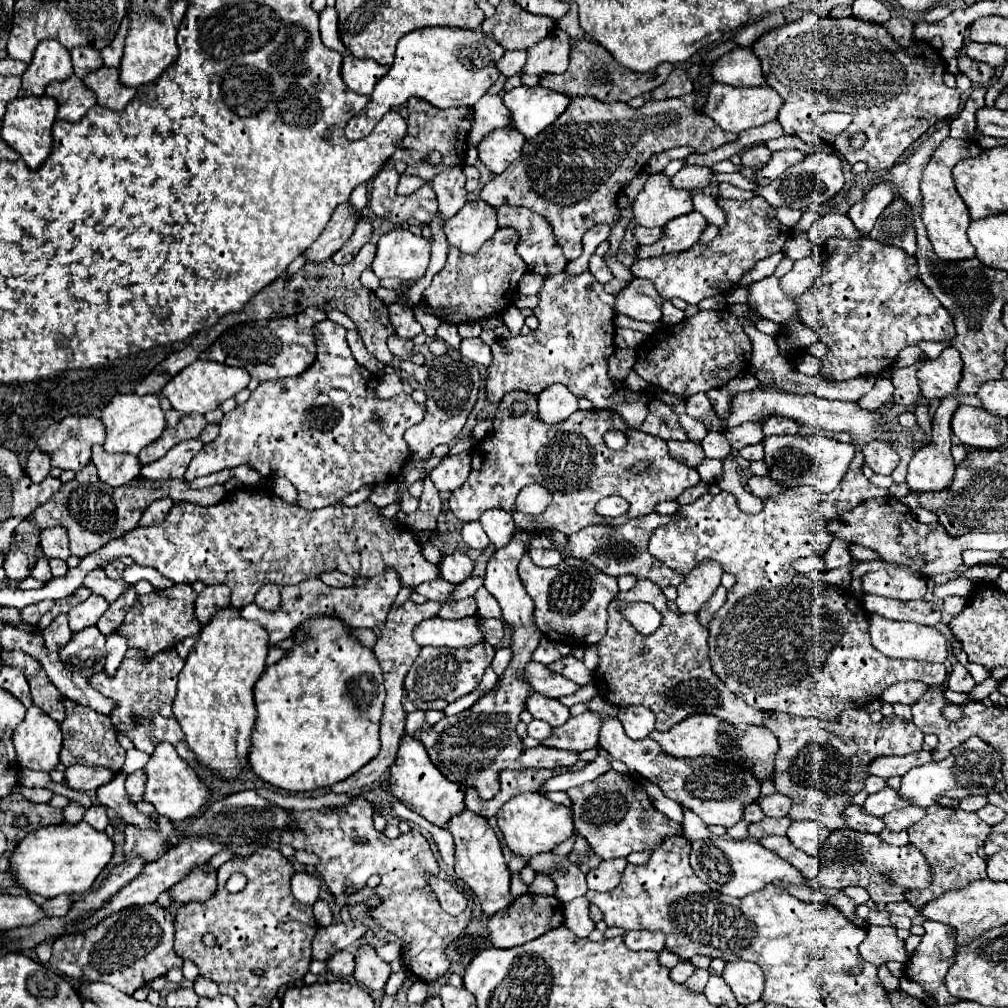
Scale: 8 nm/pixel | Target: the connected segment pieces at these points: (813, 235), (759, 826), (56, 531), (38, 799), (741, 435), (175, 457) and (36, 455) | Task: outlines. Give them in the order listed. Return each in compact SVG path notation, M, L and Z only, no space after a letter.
M828 213L822 215L820 219L814 221L814 225L808 231L808 239L814 241L816 245L826 243L828 237L844 237L844 239L862 239L862 235L856 231L854 223L846 217L846 215L838 215L838 213Z
M766 817L766 819L758 821L758 823L752 823L748 827L748 833L754 839L762 839L766 835L786 835L786 829L790 827L790 823L792 823L790 817L782 817L782 819Z
M50 527L40 533L40 549L44 551L46 559L68 559L68 535L64 527Z
M20 785L20 793L26 795L26 799L32 801L32 803L48 803L50 797L54 795L50 789L28 789L28 787L22 787L22 785Z
M742 423L738 427L726 429L724 431L728 443L732 445L732 449L740 451L746 445L756 445L762 443L764 435L762 435L762 423Z
M200 439L182 441L176 447L172 447L162 459L144 465L140 475L148 479L170 479L170 477L182 477L188 469L188 463L194 459L194 455L204 447Z
M34 447L28 455L28 463L26 463L26 475L32 479L32 483L42 483L48 477L50 471L50 459L44 451L40 451L38 447Z

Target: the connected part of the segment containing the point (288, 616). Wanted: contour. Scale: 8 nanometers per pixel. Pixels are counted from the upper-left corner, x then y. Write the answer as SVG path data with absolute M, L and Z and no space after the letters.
M392 567L374 577L356 577L354 587L336 589L336 587L328 587L326 583L322 583L320 577L312 577L312 579L300 581L298 585L282 587L280 589L282 603L280 603L278 611L264 611L256 605L246 605L240 609L240 615L244 619L254 619L260 625L264 625L264 629L270 635L270 645L276 645L278 641L292 637L296 627L314 615L332 615L332 617L342 619L346 625L374 629L386 621L386 615L398 595L400 587L402 587L400 577L396 575L396 571L392 571Z

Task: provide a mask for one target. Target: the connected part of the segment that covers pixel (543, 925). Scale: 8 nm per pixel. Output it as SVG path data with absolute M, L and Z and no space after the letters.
M524 895L520 899L514 899L514 903L508 909L498 911L496 915L490 917L488 921L488 931L494 947L510 949L522 943L528 943L544 933L548 933L554 927L560 927L564 923L564 905L556 897L546 897L546 895Z

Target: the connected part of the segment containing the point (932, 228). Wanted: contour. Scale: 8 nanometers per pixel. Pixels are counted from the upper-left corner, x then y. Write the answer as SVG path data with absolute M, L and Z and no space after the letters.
M944 139L944 143L938 147L938 151L934 151L930 163L926 165L924 173L922 173L922 197L924 197L924 207L922 207L922 219L924 225L928 229L928 237L930 243L936 251L936 255L944 261L962 261L962 259L970 259L974 257L974 247L970 245L968 237L966 237L966 229L970 225L970 213L966 209L966 205L962 203L962 199L958 197L958 191L952 183L952 167L966 157L976 157L978 153L982 153L984 149L974 143L974 141L964 141L964 139Z

